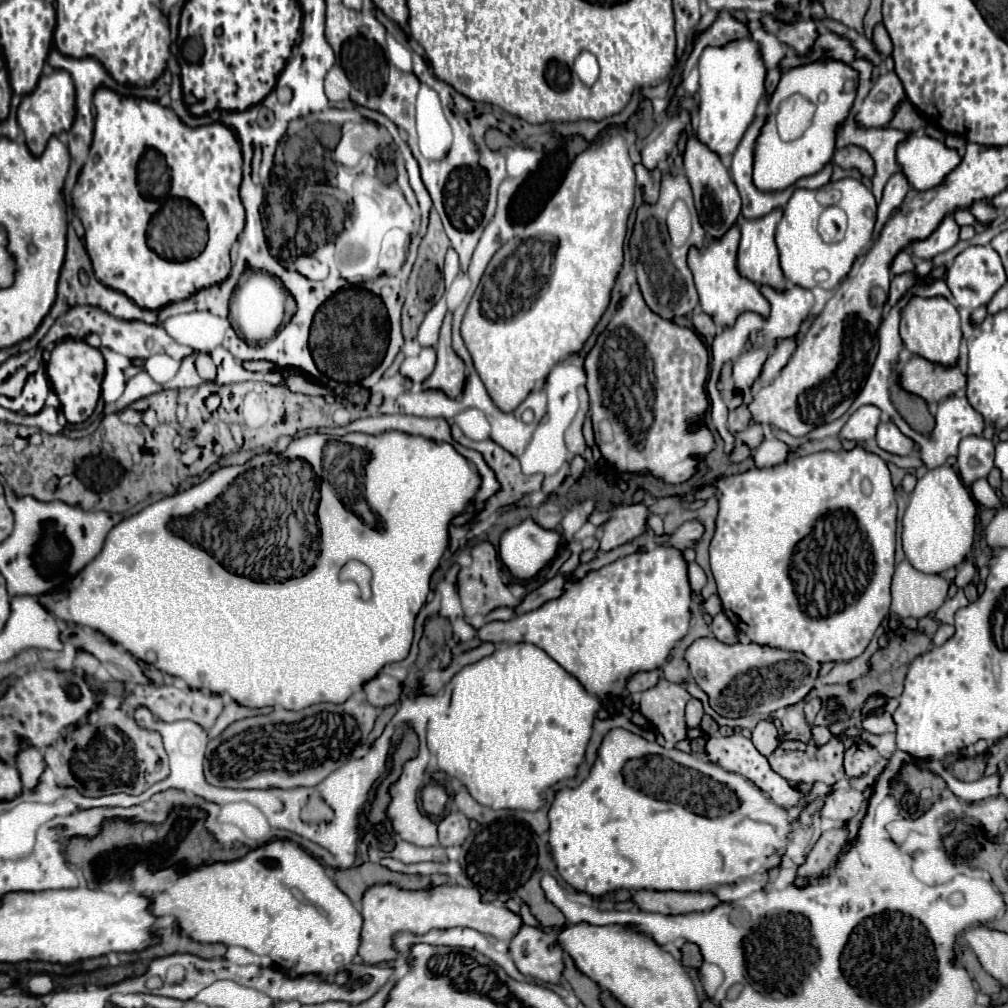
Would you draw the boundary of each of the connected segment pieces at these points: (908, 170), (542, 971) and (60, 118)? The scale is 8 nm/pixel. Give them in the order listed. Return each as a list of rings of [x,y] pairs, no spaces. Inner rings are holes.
[[[910,135],[898,147],[898,163],[916,191],[926,191],[944,181],[944,177],[962,161],[956,149],[928,135]]]
[[[522,925],[520,933],[510,941],[510,955],[520,973],[540,979],[544,983],[560,983],[564,971],[564,949],[554,933],[546,933],[536,927]]]
[[[56,69],[52,75],[40,77],[38,87],[22,97],[22,103],[18,105],[18,125],[22,127],[26,135],[26,145],[32,155],[40,155],[48,143],[50,137],[60,135],[62,131],[70,131],[76,109],[74,109],[74,83],[68,71]]]

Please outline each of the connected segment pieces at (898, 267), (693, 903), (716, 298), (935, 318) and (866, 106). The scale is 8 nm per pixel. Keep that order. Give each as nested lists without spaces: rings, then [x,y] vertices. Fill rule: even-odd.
[[[902,251],[902,253],[896,255],[896,259],[892,263],[892,275],[900,275],[900,273],[906,273],[906,271],[914,271],[914,263],[910,259],[910,253]]]
[[[638,891],[634,901],[640,909],[664,915],[682,915],[694,911],[710,911],[720,905],[720,899],[710,893],[678,893],[678,891]]]
[[[734,225],[722,239],[712,239],[710,245],[704,249],[692,247],[688,253],[688,265],[694,275],[694,285],[700,295],[700,307],[706,315],[712,317],[712,321],[718,327],[732,327],[736,317],[744,311],[754,311],[762,317],[768,317],[770,305],[760,293],[760,287],[754,285],[752,281],[740,277],[736,269],[736,253],[738,253],[738,243],[740,243],[740,231]]]
[[[914,297],[902,311],[900,321],[900,335],[906,349],[914,355],[928,359],[930,363],[938,363],[944,367],[954,367],[958,361],[958,349],[962,343],[962,329],[960,329],[960,315],[956,307],[946,301],[944,297],[922,299]]]
[[[894,71],[882,73],[870,93],[866,95],[860,113],[856,115],[856,123],[860,127],[886,127],[888,121],[894,117],[898,103],[904,99],[904,87]]]

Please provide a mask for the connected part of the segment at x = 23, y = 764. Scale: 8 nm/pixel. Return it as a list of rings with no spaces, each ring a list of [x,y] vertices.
[[[26,747],[24,751],[18,753],[16,757],[16,767],[22,775],[22,783],[24,783],[24,789],[26,791],[32,791],[38,781],[40,781],[40,775],[46,767],[44,763],[44,753],[40,749],[34,749],[34,747]]]

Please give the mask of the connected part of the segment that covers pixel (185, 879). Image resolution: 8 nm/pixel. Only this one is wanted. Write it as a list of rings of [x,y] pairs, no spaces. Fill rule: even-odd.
[[[270,841],[254,851],[250,851],[246,857],[238,859],[238,861],[230,861],[230,863],[214,863],[210,867],[200,867],[196,871],[188,871],[182,873],[178,867],[172,869],[162,869],[162,871],[150,871],[146,863],[138,861],[132,869],[130,869],[130,879],[134,883],[134,889],[144,893],[146,897],[150,897],[154,903],[150,907],[150,911],[156,917],[164,917],[164,915],[176,915],[178,923],[182,927],[182,933],[188,935],[194,941],[200,943],[224,943],[228,947],[238,945],[238,947],[246,947],[248,951],[256,953],[256,955],[268,955],[276,965],[284,967],[284,969],[296,969],[298,975],[330,975],[330,973],[338,973],[338,971],[346,971],[350,975],[350,971],[346,969],[350,963],[354,963],[354,959],[358,957],[358,945],[360,945],[360,931],[362,931],[362,915],[360,911],[352,905],[352,901],[334,885],[334,881],[328,877],[325,867],[317,860],[308,855],[300,845],[292,843],[292,841]]]

